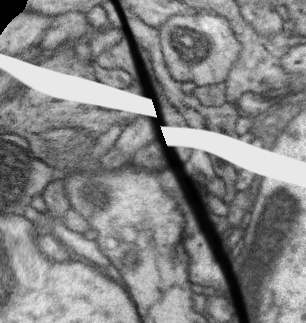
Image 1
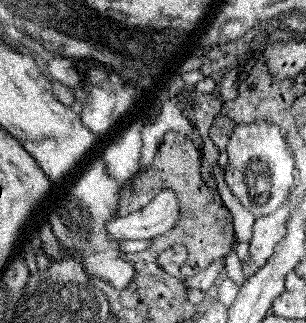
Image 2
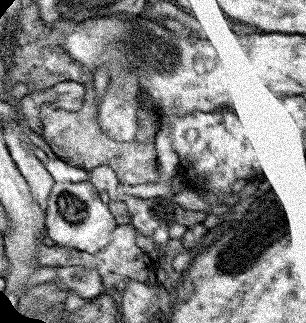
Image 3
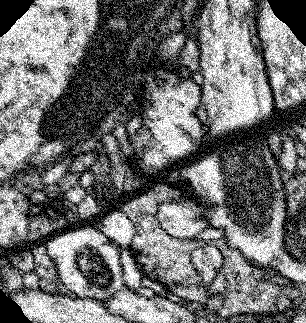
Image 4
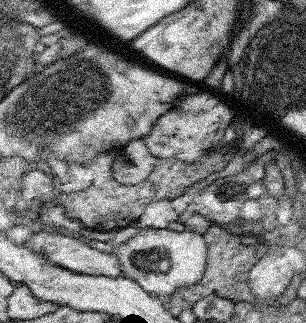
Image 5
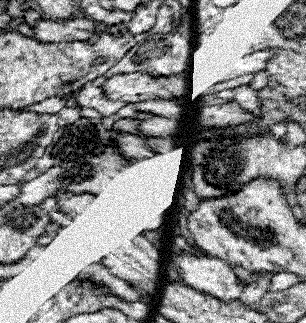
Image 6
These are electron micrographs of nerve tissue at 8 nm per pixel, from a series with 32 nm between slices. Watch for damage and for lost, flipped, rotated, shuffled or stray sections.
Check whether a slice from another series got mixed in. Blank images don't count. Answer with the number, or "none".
6

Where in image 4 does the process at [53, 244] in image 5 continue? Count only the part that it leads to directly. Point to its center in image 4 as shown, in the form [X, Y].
[127, 304]

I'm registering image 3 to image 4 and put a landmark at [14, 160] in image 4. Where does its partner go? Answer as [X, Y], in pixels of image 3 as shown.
[197, 301]

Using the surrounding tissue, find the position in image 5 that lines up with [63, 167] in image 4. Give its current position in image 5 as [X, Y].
[284, 198]

